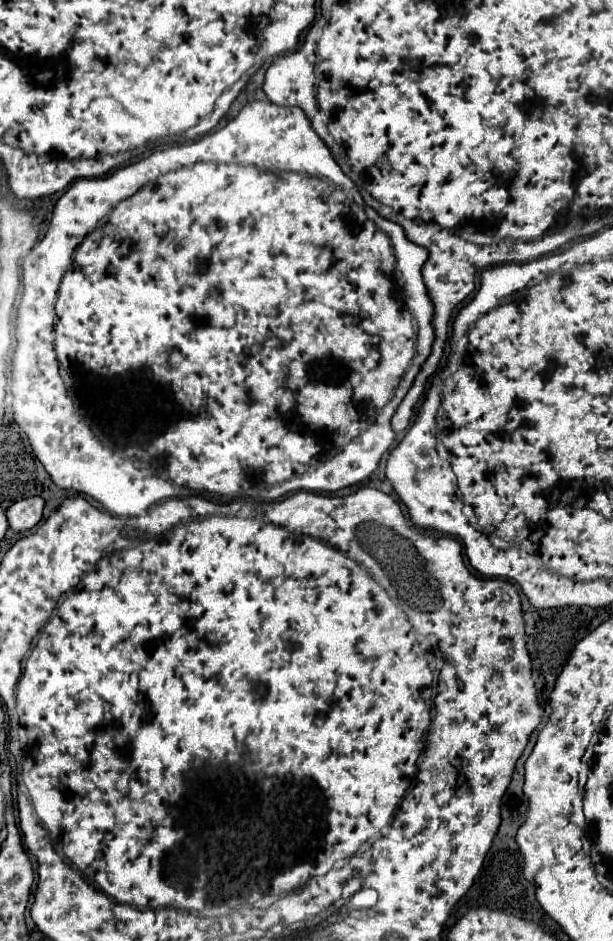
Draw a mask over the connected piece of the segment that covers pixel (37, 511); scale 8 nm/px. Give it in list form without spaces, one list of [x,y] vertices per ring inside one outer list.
[[[28,497],[28,499],[20,499],[20,501],[12,503],[6,509],[8,527],[14,533],[24,533],[24,531],[34,529],[42,519],[42,509],[44,509],[42,497]]]

